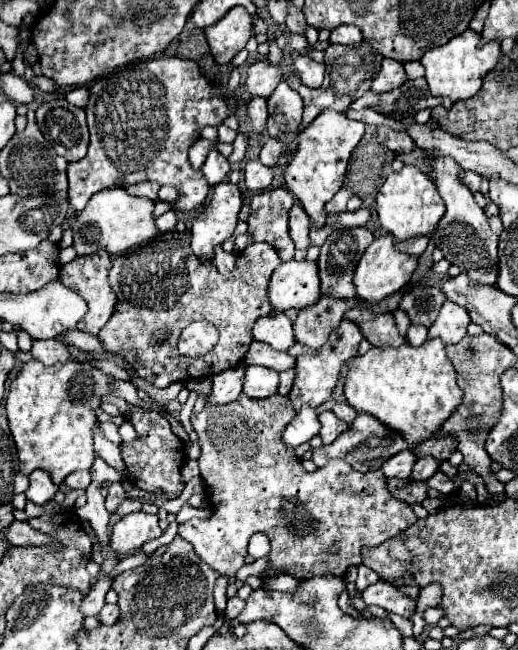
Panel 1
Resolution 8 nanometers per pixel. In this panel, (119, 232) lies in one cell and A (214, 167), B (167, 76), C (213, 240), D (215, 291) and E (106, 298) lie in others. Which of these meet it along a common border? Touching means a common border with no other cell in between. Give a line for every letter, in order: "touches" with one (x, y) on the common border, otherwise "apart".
A: apart
B: touches (96, 193)
C: apart
D: touches (122, 253)
E: touches (96, 252)

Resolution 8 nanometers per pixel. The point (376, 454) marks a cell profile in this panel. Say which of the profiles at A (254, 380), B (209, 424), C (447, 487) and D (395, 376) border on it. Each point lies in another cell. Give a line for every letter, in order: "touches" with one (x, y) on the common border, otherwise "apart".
A: apart
B: touches (350, 464)
C: apart
D: touches (386, 427)

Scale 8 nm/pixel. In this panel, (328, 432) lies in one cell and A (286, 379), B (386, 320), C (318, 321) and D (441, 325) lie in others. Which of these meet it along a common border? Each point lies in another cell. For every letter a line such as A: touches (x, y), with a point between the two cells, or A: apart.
A: apart
B: apart
C: apart
D: apart

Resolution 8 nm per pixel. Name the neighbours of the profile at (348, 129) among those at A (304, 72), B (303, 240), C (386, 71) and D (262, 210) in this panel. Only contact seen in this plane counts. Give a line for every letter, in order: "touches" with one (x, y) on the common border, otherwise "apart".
A: apart
B: touches (305, 213)
C: apart
D: touches (292, 194)

